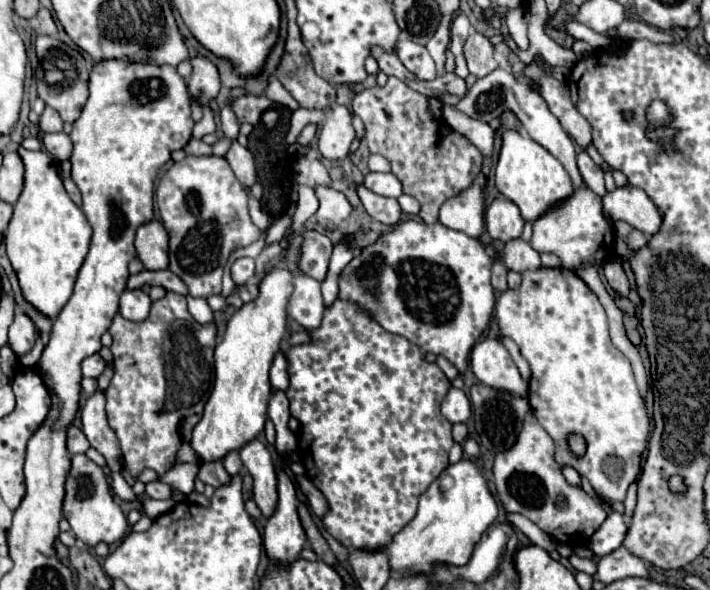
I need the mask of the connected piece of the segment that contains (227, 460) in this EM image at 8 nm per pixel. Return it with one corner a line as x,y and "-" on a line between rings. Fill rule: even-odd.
236,451
228,453
228,455
224,457
224,467
226,467
226,471
228,471
232,477
240,475
240,471
242,471
242,461
240,461
240,455
238,455

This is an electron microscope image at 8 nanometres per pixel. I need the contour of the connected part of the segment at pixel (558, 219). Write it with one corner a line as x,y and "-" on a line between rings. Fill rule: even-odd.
584,187
574,191
574,195
568,197
564,203
560,203
558,207
550,209
544,217
534,221
534,235
530,245
538,253
558,255
562,261
562,267
578,271
580,267
588,267
588,265
600,267
604,261
614,255
611,247
614,241
613,225
604,215
600,195

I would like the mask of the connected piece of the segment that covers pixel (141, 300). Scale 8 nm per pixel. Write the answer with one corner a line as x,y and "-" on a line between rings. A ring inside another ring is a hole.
126,289
120,295
120,315
128,321
144,321
150,313
150,303
150,297
142,289

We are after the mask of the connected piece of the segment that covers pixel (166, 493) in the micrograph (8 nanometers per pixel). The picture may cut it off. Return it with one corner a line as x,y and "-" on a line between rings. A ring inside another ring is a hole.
148,483
146,495
152,499
172,499
172,487
166,483

